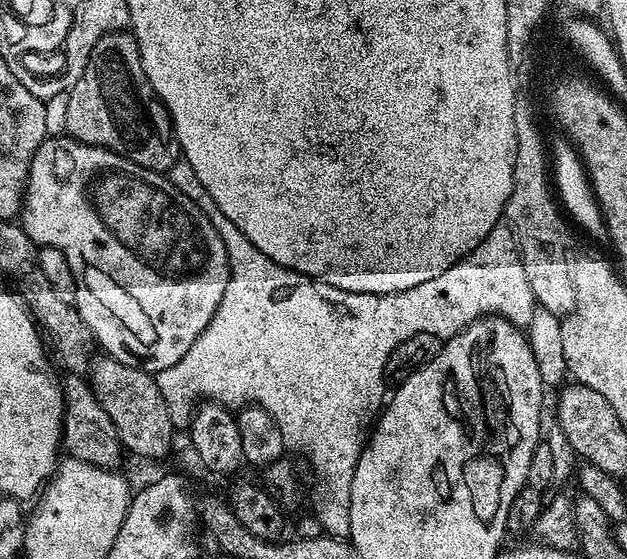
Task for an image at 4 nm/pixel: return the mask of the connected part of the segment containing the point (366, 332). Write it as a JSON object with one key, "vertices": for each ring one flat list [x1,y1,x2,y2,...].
{"vertices":[[175,162,166,171,166,177,178,192,182,192,208,217,210,224,214,224,214,232,222,236,228,257,228,283,226,292,222,292,222,304,218,304,210,324,206,324,198,340,190,344,186,356,182,356,178,364,170,364,170,368,155,371,158,388,169,400,177,398,180,402,195,403,204,399,218,402,225,408,243,408,249,404,262,407,276,421,287,449,293,450,293,455,308,458,316,473,312,490,310,486,310,502,312,498,312,510,324,529,321,531,333,538,347,539,350,532,350,488,356,475,356,460,358,452,366,445,366,431,386,402,384,369,390,352,394,352,402,340,410,340,410,336,415,334,427,332,435,338,447,340,454,332,473,322,474,314,468,314,468,310,472,310,472,298,480,294,480,282,484,282,484,290,488,290,488,266,496,266,496,258,517,258,516,237,507,225,496,226,468,257,446,268,442,276,434,276,434,280,418,284,418,288,413,290,393,294,346,292,294,272,270,260,266,252,254,248,244,233,226,220,210,192,202,188,202,180,194,176,194,168,190,168,188,162]]}

